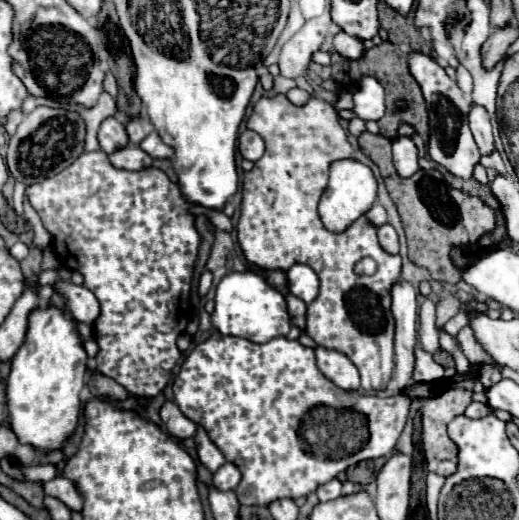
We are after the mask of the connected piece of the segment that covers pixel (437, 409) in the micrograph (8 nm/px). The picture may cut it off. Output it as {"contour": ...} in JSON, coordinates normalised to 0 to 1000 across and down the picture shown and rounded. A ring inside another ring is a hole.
{"contour":[[[859,750],[848,762],[817,769],[817,781],[813,781],[813,858],[817,858],[821,885],[875,885],[879,881],[882,862],[863,842],[859,819],[875,800],[894,796],[894,788],[906,773],[909,773],[909,750]]]}

